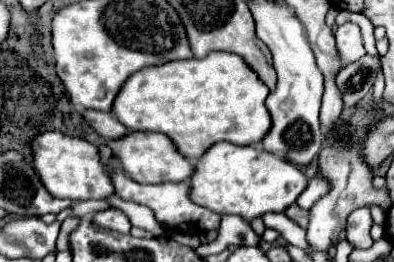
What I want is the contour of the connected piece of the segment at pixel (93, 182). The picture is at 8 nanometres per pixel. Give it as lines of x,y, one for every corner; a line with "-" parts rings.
45,132
33,140
35,152
35,170
41,176
41,182
55,198
69,200
107,200
115,194
115,186
109,176
109,168
101,164
97,146
83,138
65,136
61,132

